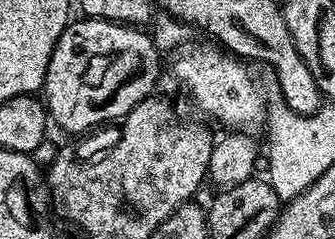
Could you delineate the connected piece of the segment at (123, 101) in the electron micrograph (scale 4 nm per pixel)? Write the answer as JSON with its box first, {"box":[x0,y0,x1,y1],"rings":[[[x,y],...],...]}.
{"box":[44,20,160,133],"rings":[[[71,20],[60,35],[48,63],[44,86],[49,120],[66,133],[82,133],[105,121],[125,118],[155,92],[154,84],[158,81],[160,50],[145,28],[120,25],[117,21],[81,20]]]}

